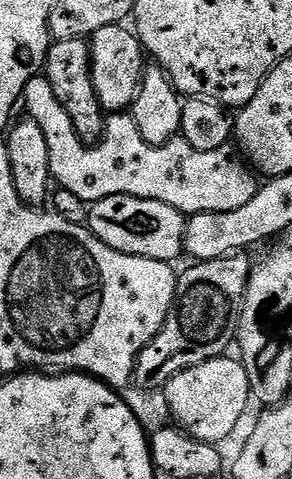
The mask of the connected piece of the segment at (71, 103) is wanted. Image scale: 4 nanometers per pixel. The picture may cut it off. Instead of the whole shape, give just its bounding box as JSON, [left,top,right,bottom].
[44,39,105,145]

